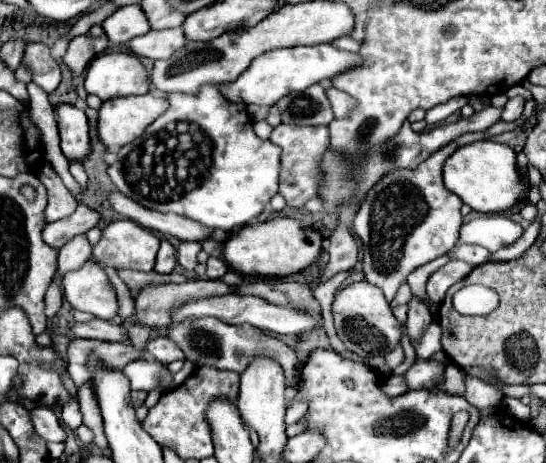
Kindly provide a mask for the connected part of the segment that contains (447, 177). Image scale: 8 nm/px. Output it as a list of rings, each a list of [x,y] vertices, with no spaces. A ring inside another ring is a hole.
[[[490,139],[474,141],[470,145],[458,147],[444,163],[444,185],[448,191],[458,195],[466,205],[480,213],[498,213],[512,209],[518,201],[522,201],[522,181],[516,171],[516,153],[512,147],[504,143],[496,143]]]

